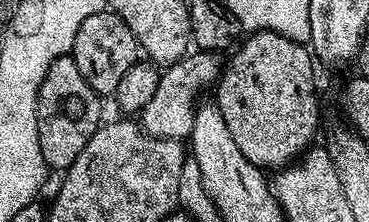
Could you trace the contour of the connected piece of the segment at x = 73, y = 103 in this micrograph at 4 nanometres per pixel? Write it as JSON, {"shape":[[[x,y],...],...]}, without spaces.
{"shape":[[[72,54],[61,55],[51,61],[37,94],[37,128],[39,129],[39,149],[43,153],[46,168],[53,167],[58,173],[68,171],[69,166],[83,153],[87,141],[102,126],[102,96],[96,95],[83,81],[83,73],[75,65]]]}

